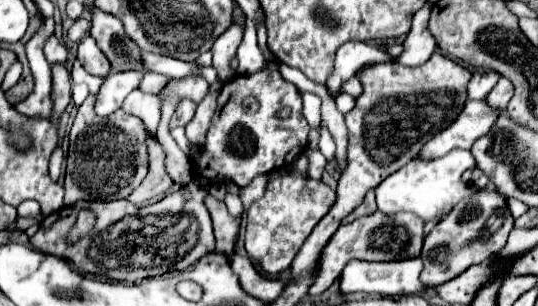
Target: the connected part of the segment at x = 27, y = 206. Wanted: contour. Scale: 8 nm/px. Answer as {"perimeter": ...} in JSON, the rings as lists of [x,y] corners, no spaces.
{"perimeter":[[[29,200],[29,202],[23,202],[17,206],[17,214],[21,218],[31,218],[35,222],[41,222],[43,218],[43,212],[41,212],[41,206],[35,202],[35,200]]]}

